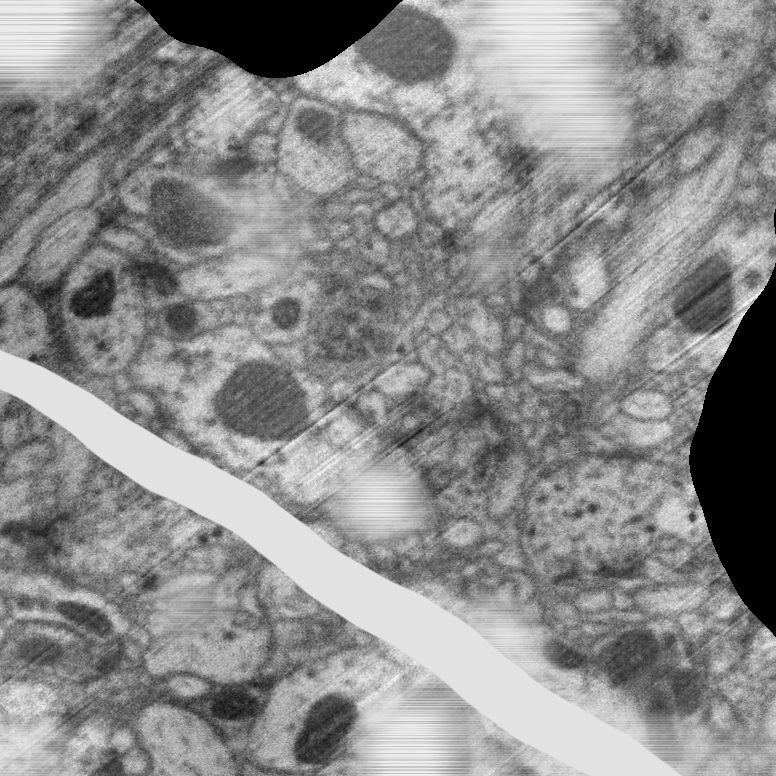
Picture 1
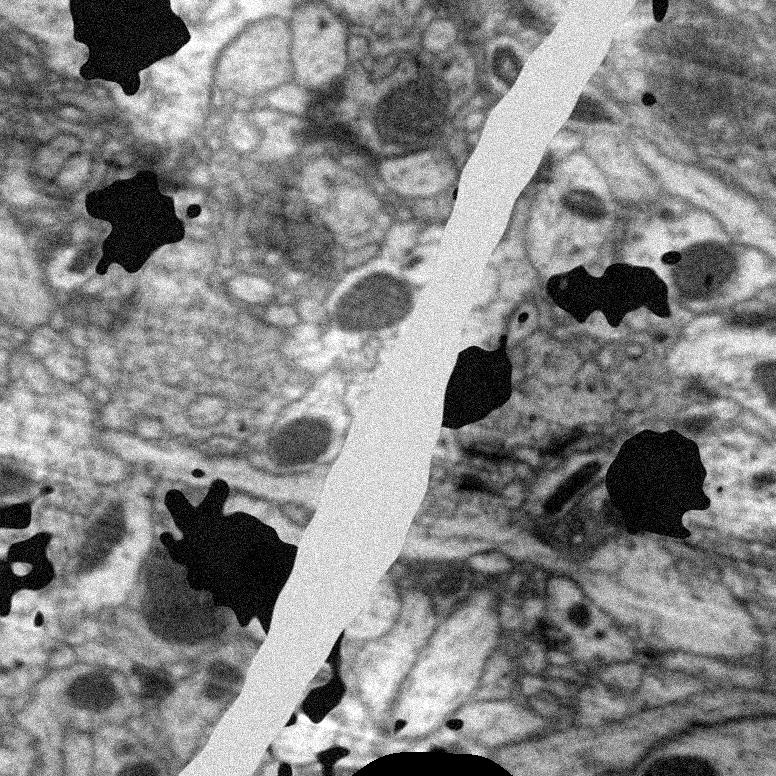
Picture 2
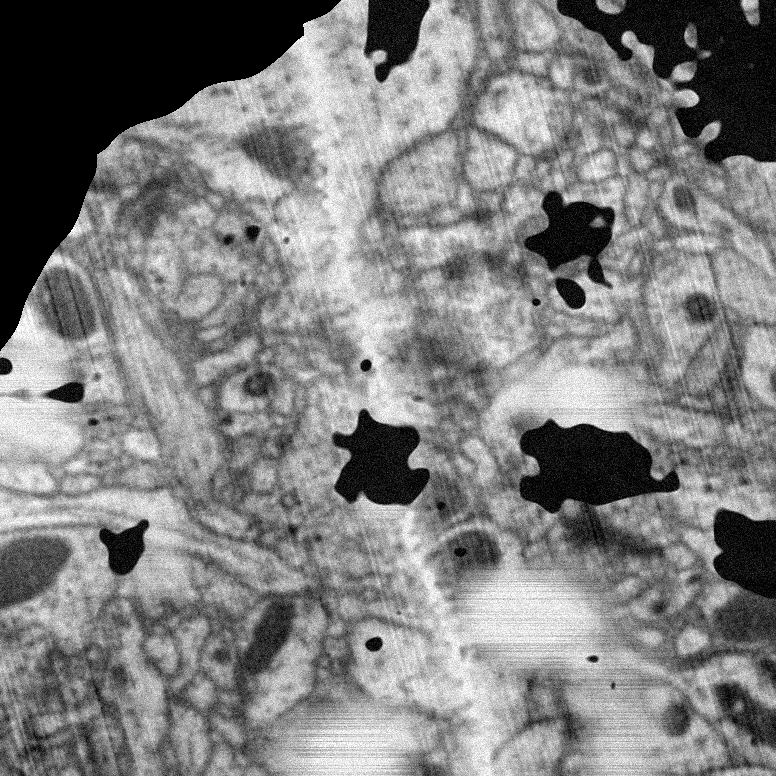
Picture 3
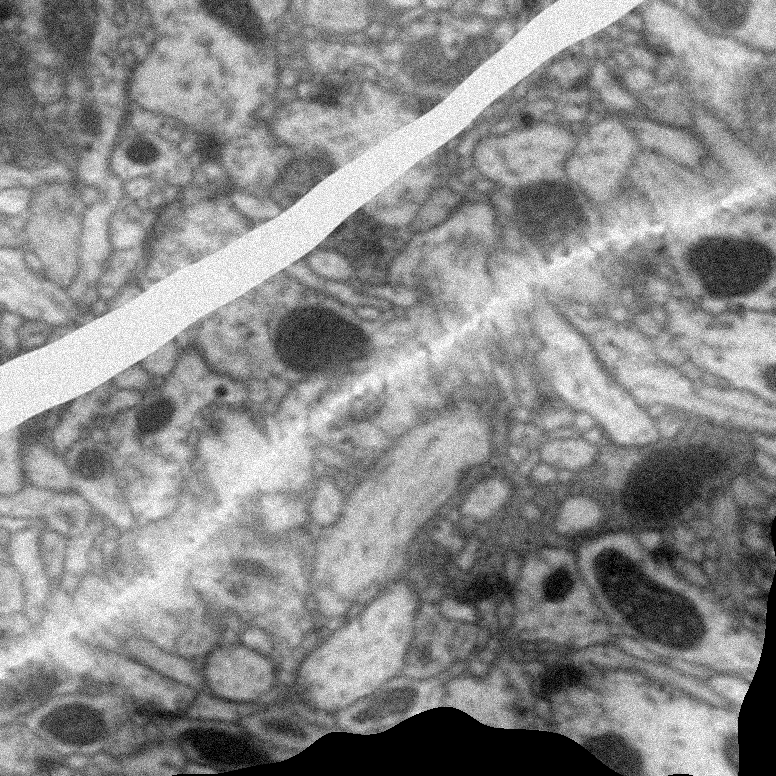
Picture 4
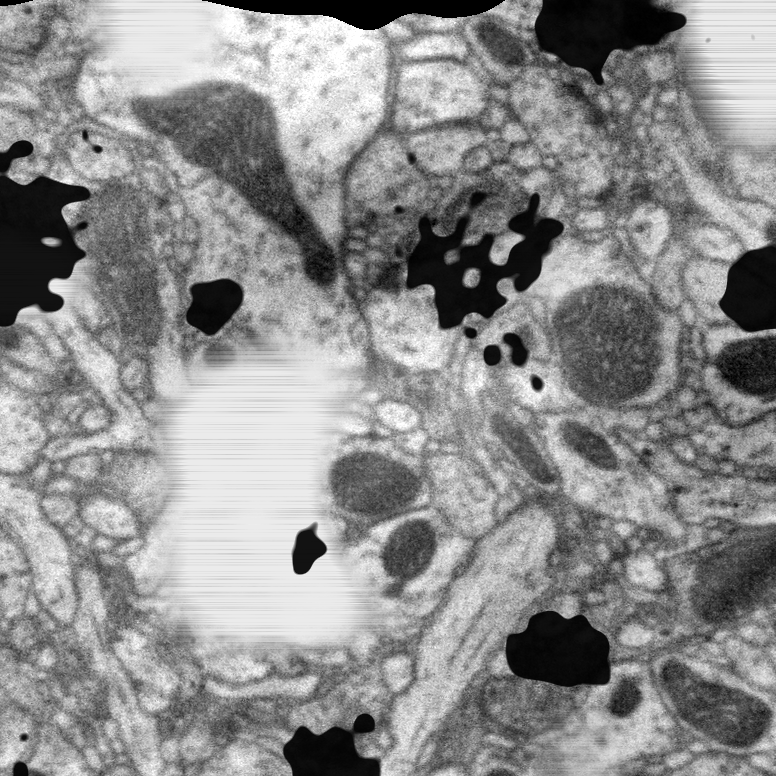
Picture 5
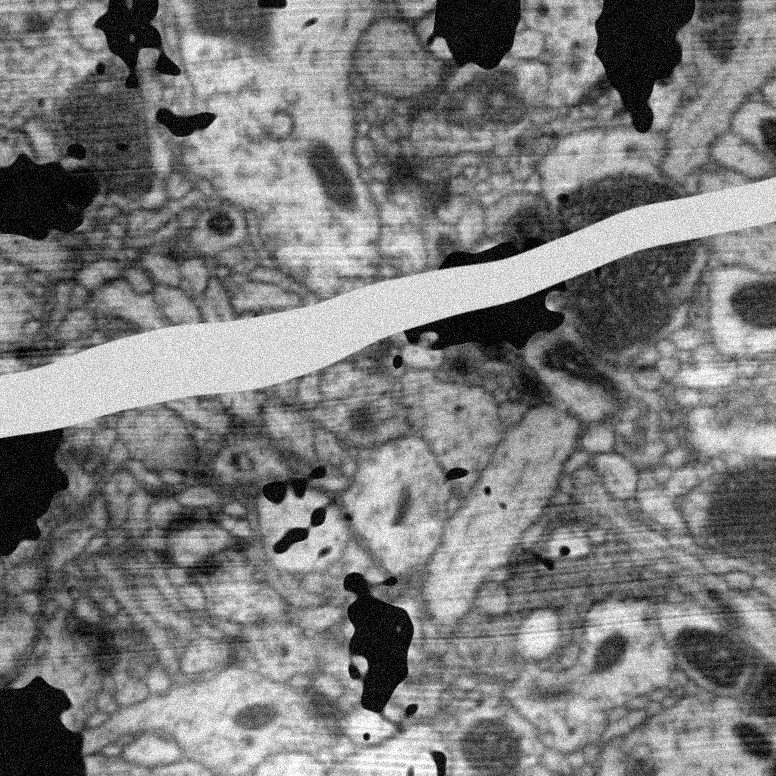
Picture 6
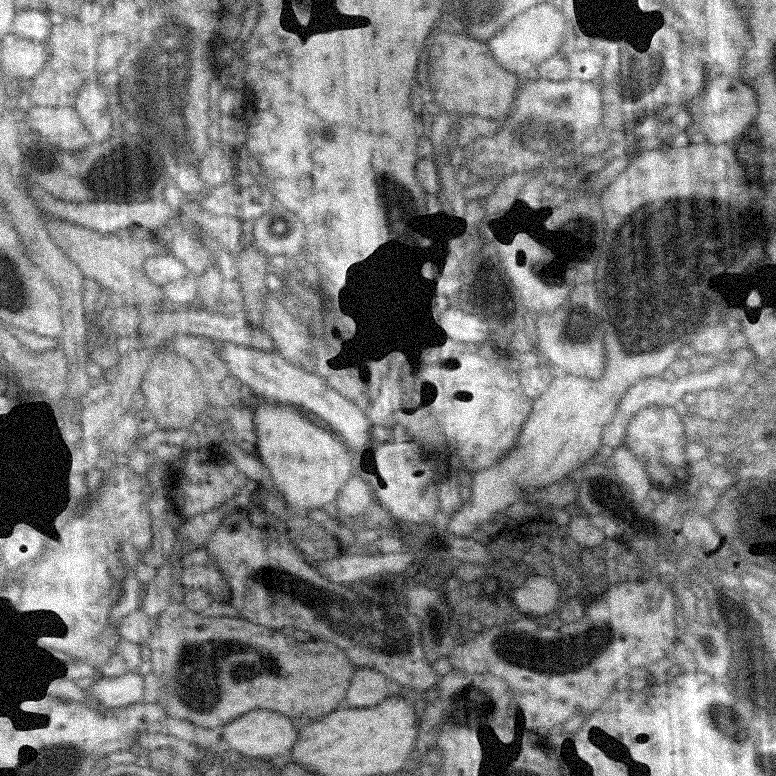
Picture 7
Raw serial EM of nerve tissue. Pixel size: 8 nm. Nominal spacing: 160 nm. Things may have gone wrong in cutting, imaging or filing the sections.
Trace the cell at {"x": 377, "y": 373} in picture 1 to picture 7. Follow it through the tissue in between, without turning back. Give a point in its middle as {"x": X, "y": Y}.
{"x": 460, "y": 326}

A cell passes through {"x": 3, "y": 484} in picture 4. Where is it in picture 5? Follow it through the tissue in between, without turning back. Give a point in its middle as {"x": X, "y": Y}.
{"x": 16, "y": 507}

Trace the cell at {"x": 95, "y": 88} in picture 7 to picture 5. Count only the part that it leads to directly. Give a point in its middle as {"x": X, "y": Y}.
{"x": 131, "y": 431}

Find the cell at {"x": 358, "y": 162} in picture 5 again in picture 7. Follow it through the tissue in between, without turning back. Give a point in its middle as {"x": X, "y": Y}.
{"x": 466, "y": 79}

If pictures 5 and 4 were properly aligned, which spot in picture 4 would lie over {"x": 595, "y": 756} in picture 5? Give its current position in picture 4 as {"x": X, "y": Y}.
{"x": 523, "y": 633}

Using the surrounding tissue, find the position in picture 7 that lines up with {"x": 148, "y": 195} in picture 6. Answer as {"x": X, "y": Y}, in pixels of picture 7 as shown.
{"x": 198, "y": 192}

